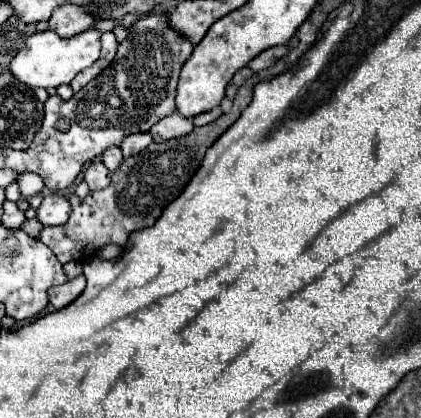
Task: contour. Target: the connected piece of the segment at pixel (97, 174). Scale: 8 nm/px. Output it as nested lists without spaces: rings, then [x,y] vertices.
[[[94,161],[84,171],[84,181],[88,183],[90,191],[100,191],[100,189],[108,187],[108,183],[110,183],[110,171],[104,167],[102,161]]]

